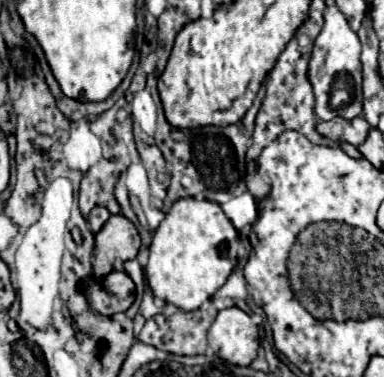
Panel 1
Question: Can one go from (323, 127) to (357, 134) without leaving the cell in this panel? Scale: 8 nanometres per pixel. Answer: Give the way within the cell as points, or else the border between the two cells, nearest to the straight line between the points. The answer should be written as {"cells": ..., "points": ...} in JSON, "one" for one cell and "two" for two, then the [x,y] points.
{"cells":"one","points":[[347,126],[356,134]]}

